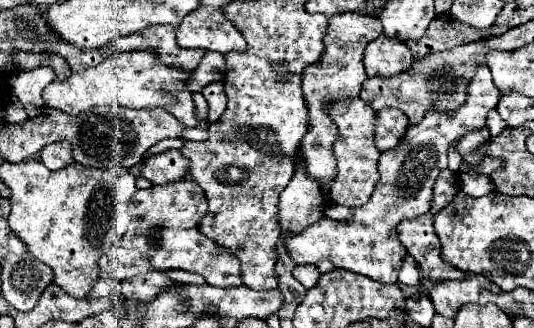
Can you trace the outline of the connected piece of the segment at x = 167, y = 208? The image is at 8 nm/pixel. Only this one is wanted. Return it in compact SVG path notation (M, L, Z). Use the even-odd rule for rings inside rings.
M180 179L168 185L152 185L144 191L136 191L128 207L132 221L122 241L114 243L108 253L98 261L100 277L124 281L148 271L182 269L202 275L210 285L216 287L238 287L242 285L240 261L216 247L216 243L198 231L198 221L208 211L208 201L200 185L192 179Z

